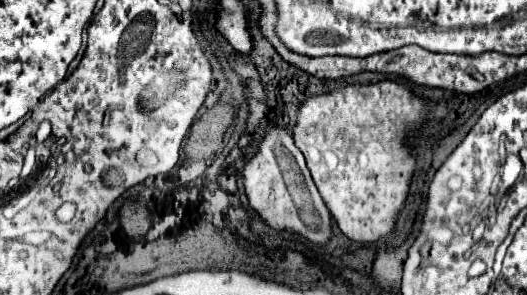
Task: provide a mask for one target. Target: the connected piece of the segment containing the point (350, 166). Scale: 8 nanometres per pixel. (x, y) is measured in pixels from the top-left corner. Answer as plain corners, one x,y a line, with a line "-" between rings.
383,80
377,84
357,88
347,86
329,94
311,96
299,106
297,120
293,124
295,146
303,152
307,168
311,170
325,206
333,214
339,230
349,240
377,242
395,230
399,210
409,196
410,181
417,162
417,151
409,148
406,142
408,128
414,128
415,122
425,118
429,118
432,124
442,120
449,112
446,102
437,103
433,112
425,112
425,103
423,98
414,94
409,85

